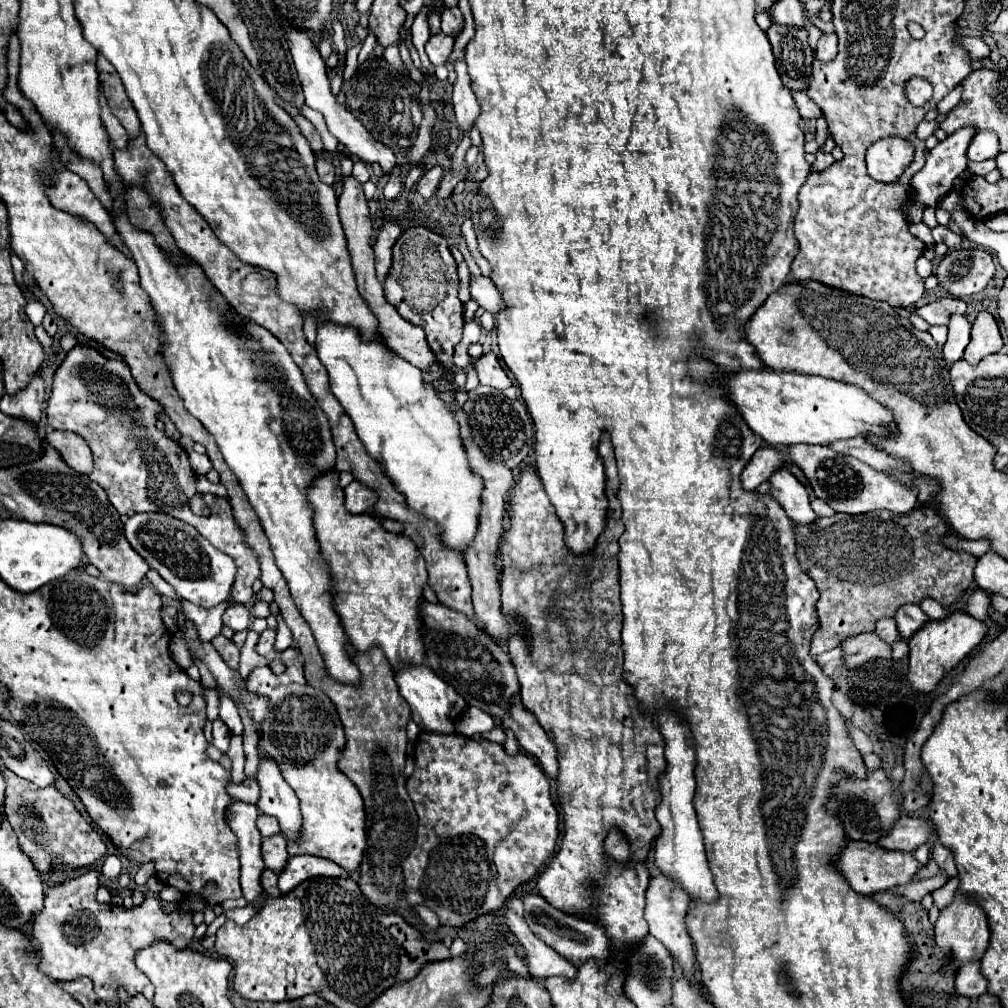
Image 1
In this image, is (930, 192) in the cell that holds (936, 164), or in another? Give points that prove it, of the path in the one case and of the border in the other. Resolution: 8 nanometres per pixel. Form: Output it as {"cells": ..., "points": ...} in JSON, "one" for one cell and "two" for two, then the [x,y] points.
{"cells":"one","points":[[925,177]]}

